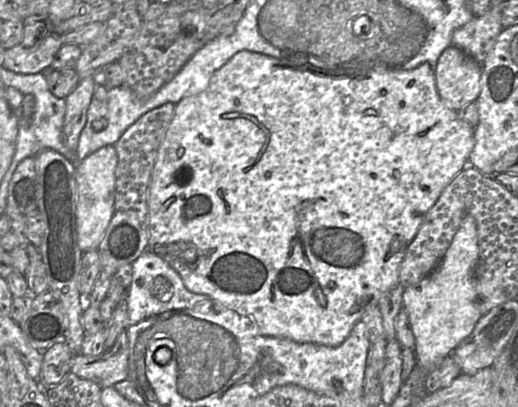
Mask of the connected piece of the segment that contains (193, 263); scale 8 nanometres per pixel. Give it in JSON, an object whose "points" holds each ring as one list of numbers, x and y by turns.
{"points":[[240,51,214,73,205,90,196,95,183,98,175,106,173,119,157,152,157,158,148,187,149,240,147,250,161,257,176,270,189,291,204,294,240,315,253,318,263,335,286,338,296,343,312,343,336,347,346,340,354,325,360,322,366,305,376,303,382,293,399,284,401,262,409,245,415,238,424,216,435,204,452,179,467,166,473,147,474,128,460,120,457,116,457,111,448,108,444,104,436,88,434,66,430,63,423,63,415,69,405,71,387,69,323,70,256,52]]}

